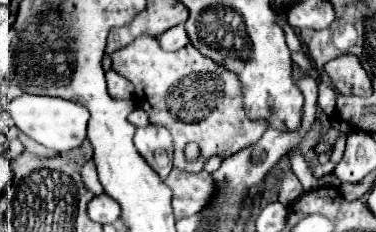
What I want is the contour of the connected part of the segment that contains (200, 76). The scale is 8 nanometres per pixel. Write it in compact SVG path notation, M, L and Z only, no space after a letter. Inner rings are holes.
M143 35L131 45L117 49L111 57L115 61L115 71L135 85L135 103L149 115L149 121L171 131L175 143L173 165L179 171L199 173L209 157L229 157L259 141L267 129L263 121L251 121L245 117L239 79L203 57L193 49L193 45L167 53L159 47L155 37ZM189 141L195 141L201 147L201 157L195 163L187 163L183 155Z

